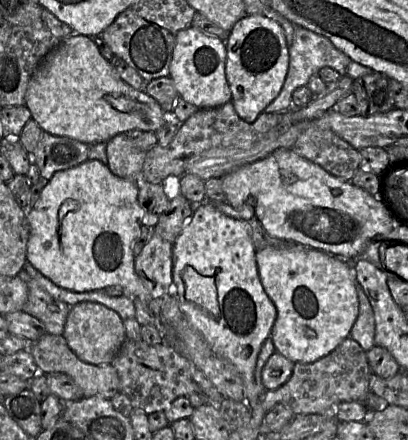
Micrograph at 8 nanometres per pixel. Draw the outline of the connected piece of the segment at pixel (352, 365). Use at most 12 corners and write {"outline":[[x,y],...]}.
{"outline":[[345,338],[313,363],[296,363],[267,390],[265,412],[336,419],[342,402],[370,393],[366,351]]}

